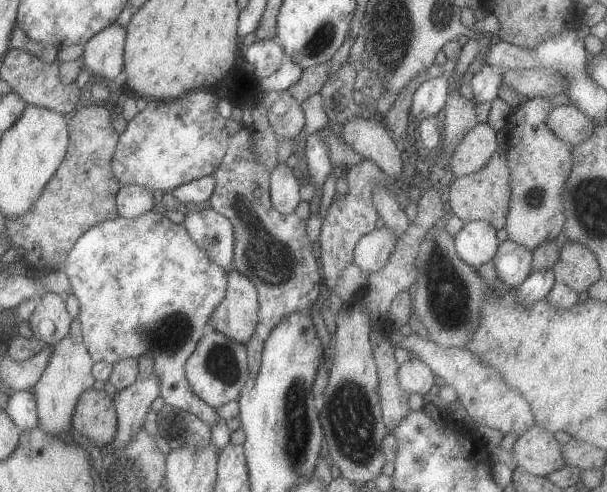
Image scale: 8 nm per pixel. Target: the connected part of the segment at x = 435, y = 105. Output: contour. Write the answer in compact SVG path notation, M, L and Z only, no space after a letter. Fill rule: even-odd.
M444 73L423 82L414 92L410 112L419 121L444 110L449 88L449 74Z

